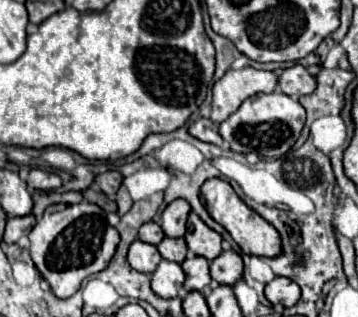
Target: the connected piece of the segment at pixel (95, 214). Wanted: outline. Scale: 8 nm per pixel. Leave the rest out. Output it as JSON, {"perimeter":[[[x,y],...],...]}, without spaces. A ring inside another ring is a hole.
{"perimeter":[[[82,200],[80,204],[72,206],[48,206],[44,210],[42,220],[38,220],[32,232],[28,234],[28,240],[30,258],[36,264],[38,272],[50,284],[54,296],[64,300],[78,292],[84,278],[108,266],[120,244],[120,234],[106,222],[106,212],[100,206]]]}

